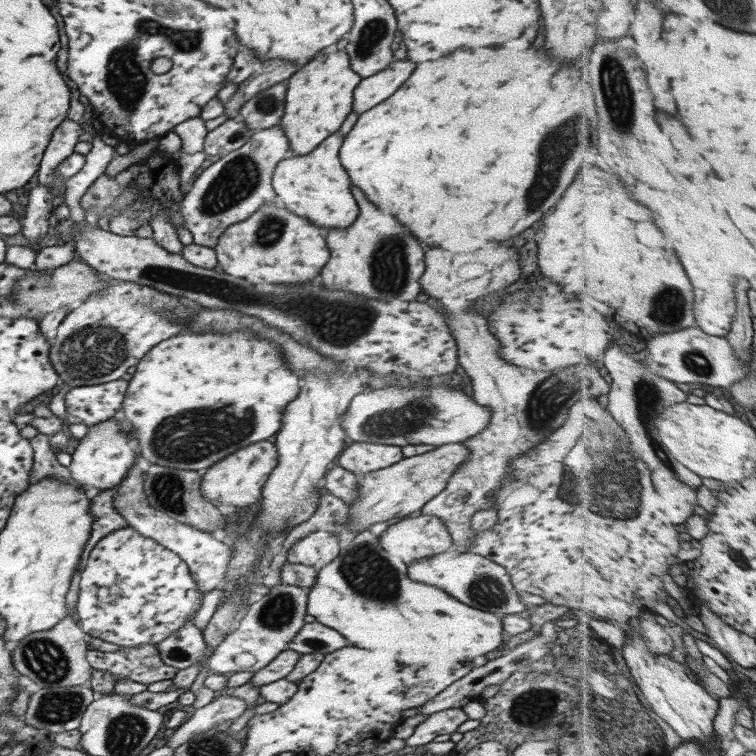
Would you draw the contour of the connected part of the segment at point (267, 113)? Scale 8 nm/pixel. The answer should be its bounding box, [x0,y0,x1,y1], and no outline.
[239,82,286,132]

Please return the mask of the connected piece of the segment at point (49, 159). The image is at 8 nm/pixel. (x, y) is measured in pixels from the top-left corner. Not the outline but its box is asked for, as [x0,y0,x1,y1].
[38,118,84,202]

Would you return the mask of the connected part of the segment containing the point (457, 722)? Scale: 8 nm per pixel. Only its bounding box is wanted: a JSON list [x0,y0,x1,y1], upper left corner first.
[405,708,468,746]

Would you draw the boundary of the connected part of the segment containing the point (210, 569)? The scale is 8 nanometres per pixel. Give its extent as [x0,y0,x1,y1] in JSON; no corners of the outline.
[114,462,232,595]

